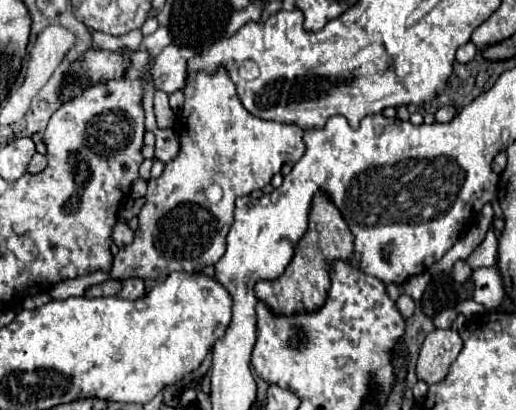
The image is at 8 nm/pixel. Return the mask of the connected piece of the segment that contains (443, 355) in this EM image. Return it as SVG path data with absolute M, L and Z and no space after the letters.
M435 329L425 337L417 361L417 377L427 385L439 383L449 373L451 363L457 359L463 339L455 329Z

